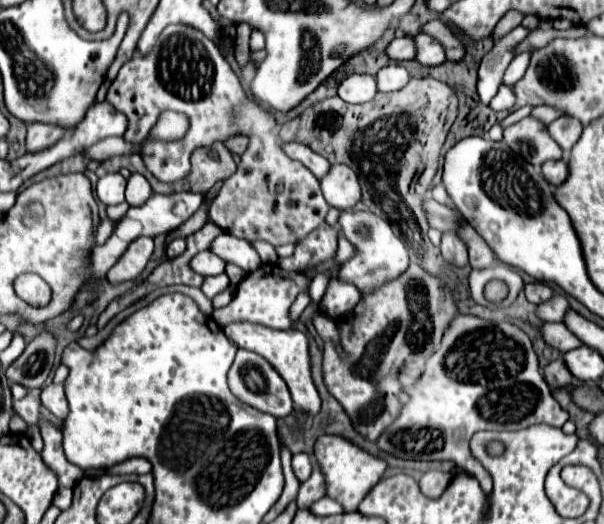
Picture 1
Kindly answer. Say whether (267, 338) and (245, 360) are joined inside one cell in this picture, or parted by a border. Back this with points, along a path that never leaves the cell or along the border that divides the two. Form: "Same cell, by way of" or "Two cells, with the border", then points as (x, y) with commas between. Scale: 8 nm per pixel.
Two cells, with the border (239, 348), (262, 355), (264, 359), (270, 362), (270, 365), (278, 371), (286, 382), (296, 409)

